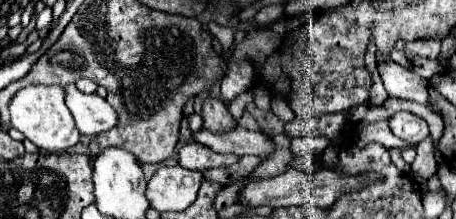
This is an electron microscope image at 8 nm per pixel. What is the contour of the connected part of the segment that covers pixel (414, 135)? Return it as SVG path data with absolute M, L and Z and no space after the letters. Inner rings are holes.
M411 112L393 114L389 118L389 126L397 138L403 138L407 142L421 142L429 136L427 122L415 114L411 114Z

